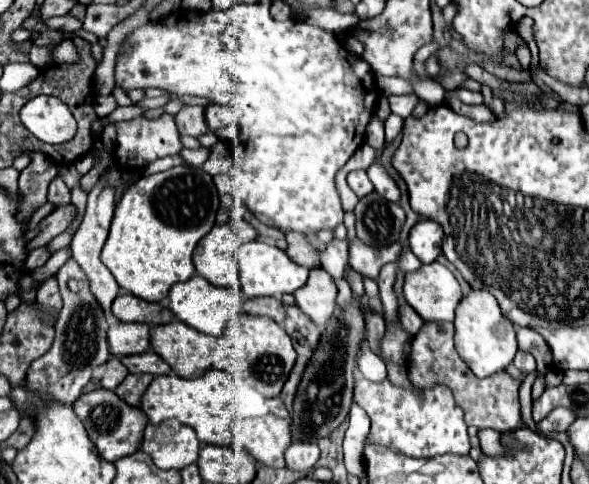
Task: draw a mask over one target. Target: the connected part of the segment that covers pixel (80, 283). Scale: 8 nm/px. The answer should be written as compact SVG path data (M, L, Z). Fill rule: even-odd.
M69 259L57 271L55 277L59 281L59 289L63 295L63 309L61 309L59 321L55 325L55 341L43 357L39 357L31 363L25 383L31 391L39 391L41 395L47 395L51 399L71 405L73 401L79 399L83 387L91 381L93 369L103 365L109 359L107 319L105 319L105 313L99 307L97 299L91 295L87 277L83 275L83 271L75 263L75 259ZM71 281L75 281L73 289L71 289Z

